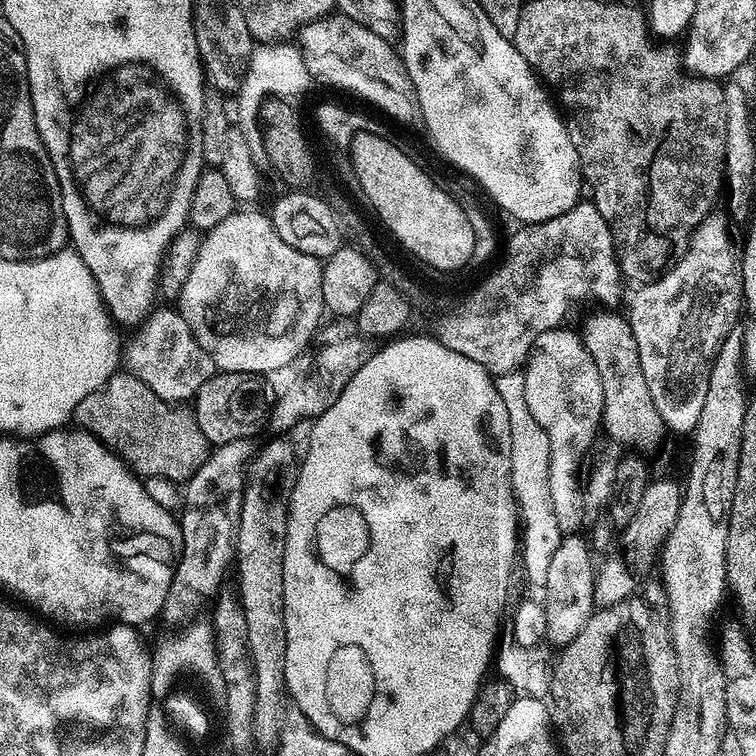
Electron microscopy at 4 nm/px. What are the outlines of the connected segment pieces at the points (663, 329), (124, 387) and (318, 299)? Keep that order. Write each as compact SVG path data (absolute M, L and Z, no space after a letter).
M709 214L701 224L692 231L688 241L688 249L684 251L684 255L679 260L673 263L672 267L667 272L663 273L659 278L649 280L647 284L639 285L635 290L636 293L632 296L632 301L628 304L626 317L629 325L633 328L634 338L638 344L638 354L641 355L642 373L646 376L646 385L650 388L650 395L654 400L654 405L658 408L658 413L661 414L667 427L674 433L685 432L691 433L696 427L698 418L702 418L702 406L706 403L706 390L710 382L710 374L716 356L720 353L720 348L725 340L733 335L732 327L736 324L736 319L741 319L742 316L742 297L744 288L740 285L740 262L738 259L738 248L732 245L732 232L728 229L728 220L724 216L716 216L717 214Z
M127 370L117 371L97 392L88 394L76 407L74 420L81 429L119 450L132 470L144 478L161 476L187 482L210 455L210 441L196 421L195 411L163 400Z
M237 210L230 214L230 218L225 218L223 222L218 222L208 232L203 233L204 241L200 244L200 249L196 252L196 257L192 260L192 265L188 268L188 277L184 280L184 285L180 288L180 305L178 311L190 326L192 333L196 335L196 341L210 354L210 358L215 362L220 372L245 372L249 374L261 374L260 372L276 372L279 368L284 368L287 364L292 364L304 352L304 347L312 340L312 335L316 332L316 327L320 324L320 319L326 316L324 298L322 294L322 274L324 273L321 261L310 254L302 254L302 250L294 250L294 246L286 246L282 238L278 236L278 230L274 230L271 215L260 212L243 212Z

